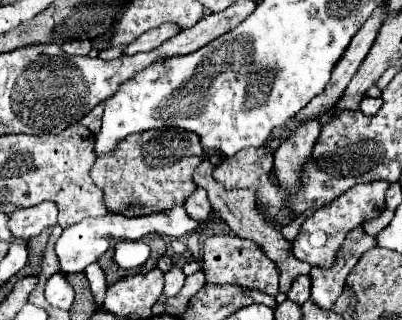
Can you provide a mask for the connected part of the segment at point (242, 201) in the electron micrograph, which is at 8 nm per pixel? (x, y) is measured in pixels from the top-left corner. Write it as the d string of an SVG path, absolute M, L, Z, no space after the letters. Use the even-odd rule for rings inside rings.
M204 153L204 159L202 159L200 167L196 167L196 171L194 171L194 183L198 183L198 187L202 187L202 189L208 191L208 199L210 199L212 207L220 213L220 217L228 223L228 227L230 227L238 237L250 239L250 241L258 243L258 245L264 249L264 253L280 267L280 291L282 291L282 293L288 293L290 287L292 287L292 281L294 281L296 277L300 277L300 275L308 275L310 269L312 269L312 265L296 259L296 257L292 255L292 245L282 237L282 233L274 227L274 223L272 223L272 221L266 221L266 219L256 211L256 207L254 207L254 193L252 193L252 191L248 191L248 189L226 189L224 185L220 185L218 181L214 181L212 169L214 169L214 165L210 163L208 153Z

